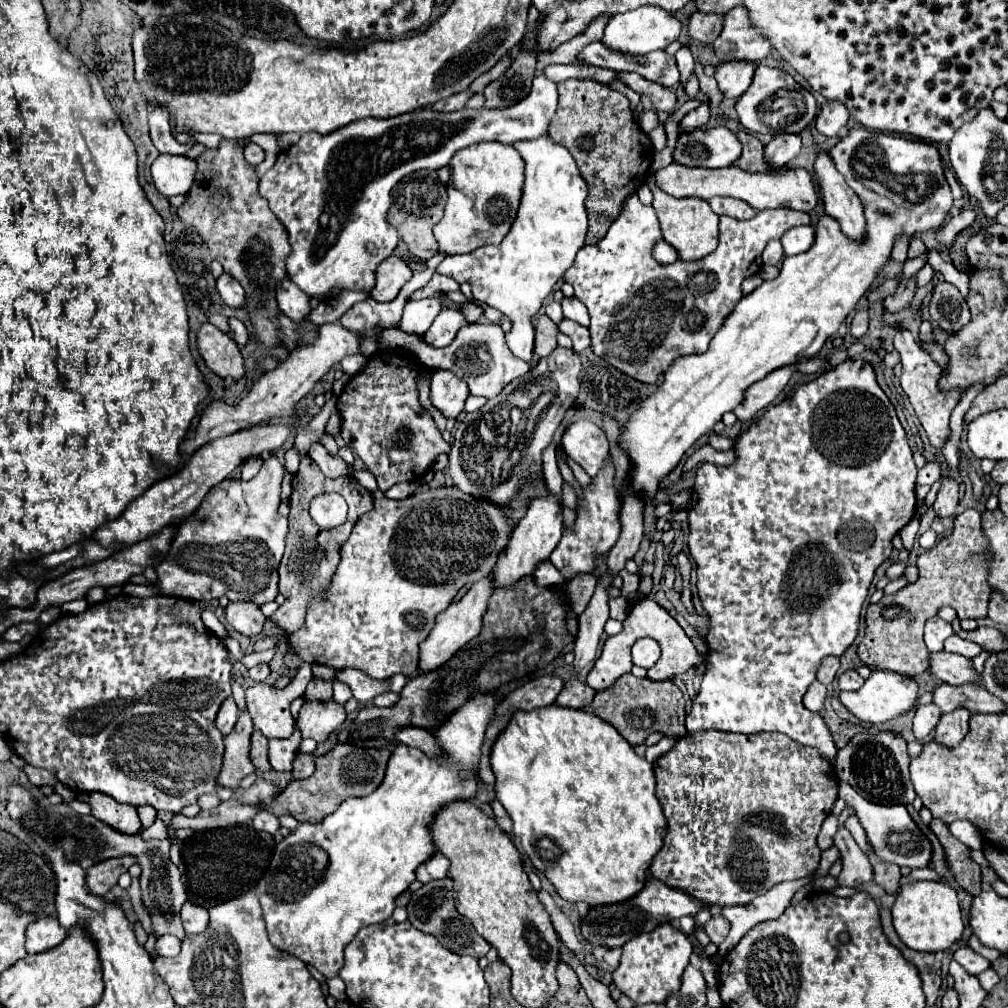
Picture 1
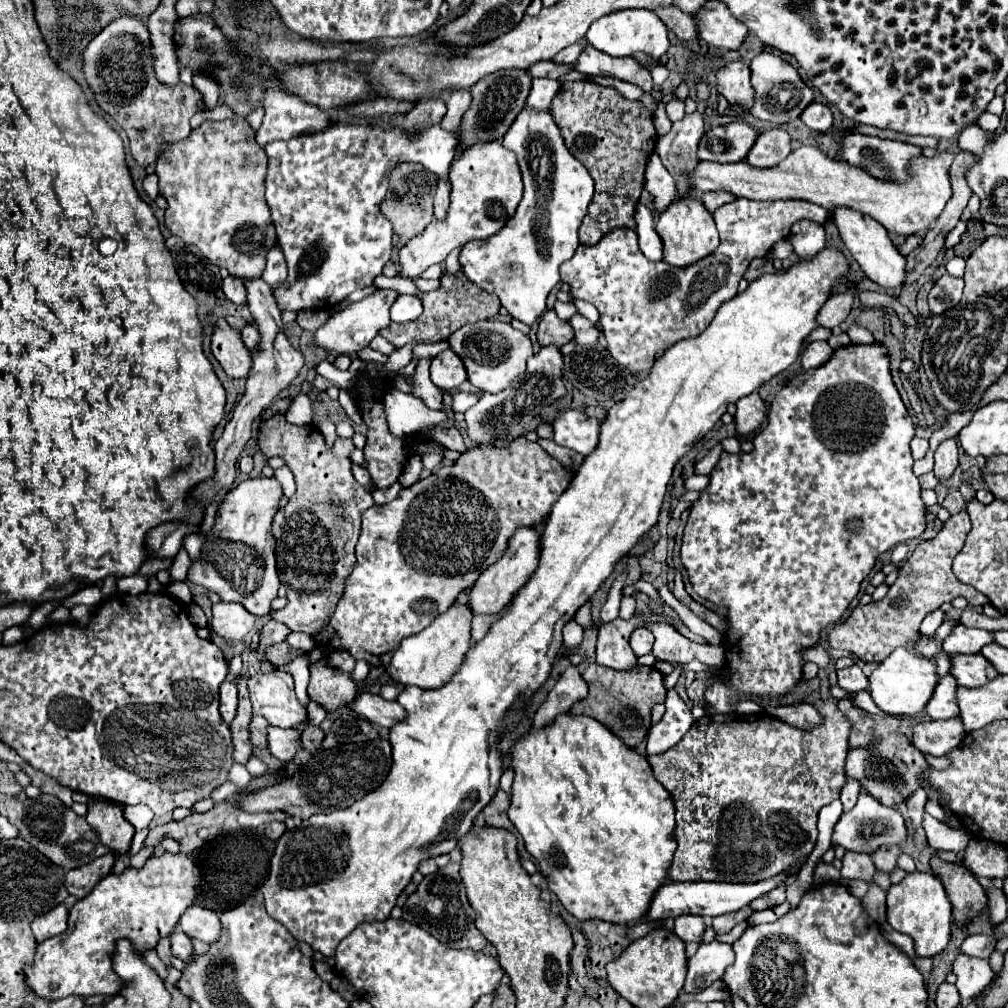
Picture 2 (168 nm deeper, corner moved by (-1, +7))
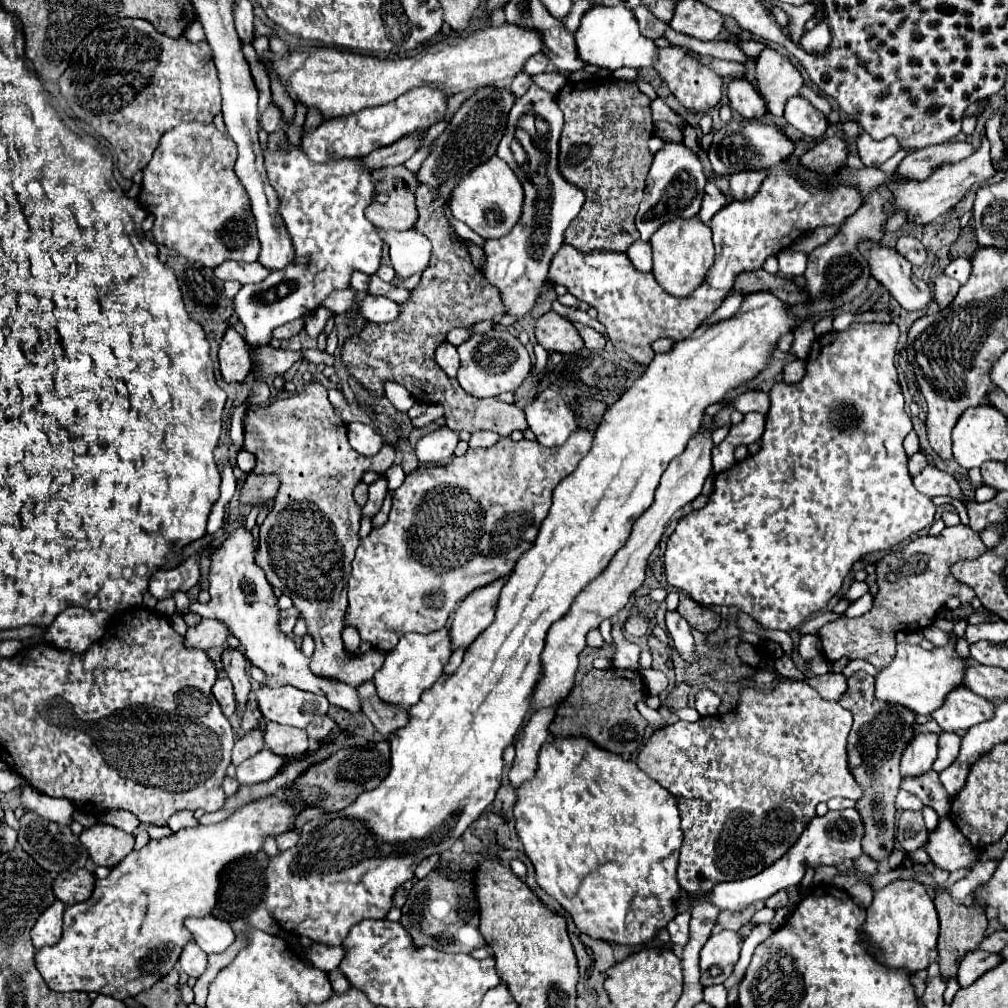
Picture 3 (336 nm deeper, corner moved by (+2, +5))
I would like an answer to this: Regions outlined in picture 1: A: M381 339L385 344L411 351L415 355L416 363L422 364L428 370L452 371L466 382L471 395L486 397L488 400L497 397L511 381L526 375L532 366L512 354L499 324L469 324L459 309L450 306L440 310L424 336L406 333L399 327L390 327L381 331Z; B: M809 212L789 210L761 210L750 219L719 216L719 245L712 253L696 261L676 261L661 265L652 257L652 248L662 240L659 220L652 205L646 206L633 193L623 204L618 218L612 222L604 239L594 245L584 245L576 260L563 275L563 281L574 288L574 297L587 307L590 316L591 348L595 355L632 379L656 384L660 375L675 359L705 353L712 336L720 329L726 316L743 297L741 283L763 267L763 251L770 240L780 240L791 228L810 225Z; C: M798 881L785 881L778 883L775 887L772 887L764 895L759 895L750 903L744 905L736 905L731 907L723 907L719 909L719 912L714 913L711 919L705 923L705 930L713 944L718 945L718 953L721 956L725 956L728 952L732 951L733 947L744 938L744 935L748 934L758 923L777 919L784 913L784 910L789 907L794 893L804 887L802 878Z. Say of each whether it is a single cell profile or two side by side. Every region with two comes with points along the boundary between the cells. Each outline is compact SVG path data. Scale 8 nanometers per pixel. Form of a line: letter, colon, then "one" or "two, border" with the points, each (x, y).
A: two, border (468, 324), (463, 325), (444, 346), (430, 345), (423, 336)
B: one
C: two, border (719, 912), (727, 919), (730, 925), (729, 931), (719, 946)

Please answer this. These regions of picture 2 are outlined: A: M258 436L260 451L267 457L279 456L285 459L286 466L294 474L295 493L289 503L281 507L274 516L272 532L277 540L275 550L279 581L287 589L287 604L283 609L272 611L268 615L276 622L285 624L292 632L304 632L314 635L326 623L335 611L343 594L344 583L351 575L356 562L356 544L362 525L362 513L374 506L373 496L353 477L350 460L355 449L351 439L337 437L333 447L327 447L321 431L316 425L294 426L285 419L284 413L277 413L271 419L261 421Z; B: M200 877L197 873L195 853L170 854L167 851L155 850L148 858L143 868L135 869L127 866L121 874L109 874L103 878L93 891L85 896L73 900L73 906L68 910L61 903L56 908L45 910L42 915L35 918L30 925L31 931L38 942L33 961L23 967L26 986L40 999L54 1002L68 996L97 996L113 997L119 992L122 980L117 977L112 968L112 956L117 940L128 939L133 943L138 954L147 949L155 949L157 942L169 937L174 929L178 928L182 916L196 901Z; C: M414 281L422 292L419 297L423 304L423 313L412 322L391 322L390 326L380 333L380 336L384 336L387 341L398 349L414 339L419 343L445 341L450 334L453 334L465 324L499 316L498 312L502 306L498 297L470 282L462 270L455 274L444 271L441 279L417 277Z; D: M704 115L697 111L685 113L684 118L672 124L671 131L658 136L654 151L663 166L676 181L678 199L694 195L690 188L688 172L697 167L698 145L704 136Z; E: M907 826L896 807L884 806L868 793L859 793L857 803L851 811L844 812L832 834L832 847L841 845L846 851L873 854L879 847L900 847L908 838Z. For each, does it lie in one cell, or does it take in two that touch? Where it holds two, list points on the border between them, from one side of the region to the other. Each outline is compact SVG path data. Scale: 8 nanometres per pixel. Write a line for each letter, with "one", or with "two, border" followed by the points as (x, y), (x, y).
A: one
B: two, border (68, 910), (66, 928), (61, 933), (52, 935), (38, 943)
C: two, border (440, 279), (437, 289), (422, 293)
D: one
E: one

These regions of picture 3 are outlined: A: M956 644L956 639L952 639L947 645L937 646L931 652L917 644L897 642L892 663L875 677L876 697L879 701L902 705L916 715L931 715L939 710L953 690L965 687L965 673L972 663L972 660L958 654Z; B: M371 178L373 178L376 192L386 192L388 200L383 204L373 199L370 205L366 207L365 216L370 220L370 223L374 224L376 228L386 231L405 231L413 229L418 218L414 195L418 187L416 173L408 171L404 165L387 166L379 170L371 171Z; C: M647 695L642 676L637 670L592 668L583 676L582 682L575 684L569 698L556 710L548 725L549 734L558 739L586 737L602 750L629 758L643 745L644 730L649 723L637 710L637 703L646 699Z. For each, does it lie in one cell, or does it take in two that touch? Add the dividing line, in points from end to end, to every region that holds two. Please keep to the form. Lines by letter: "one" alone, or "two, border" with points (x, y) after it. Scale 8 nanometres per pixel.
A: one
B: one
C: one

